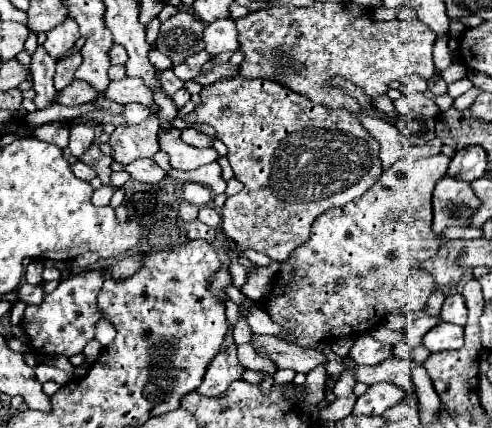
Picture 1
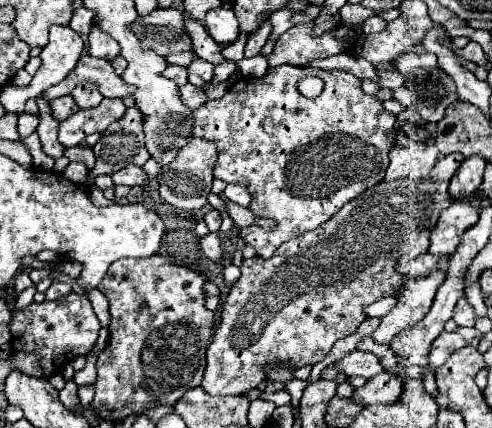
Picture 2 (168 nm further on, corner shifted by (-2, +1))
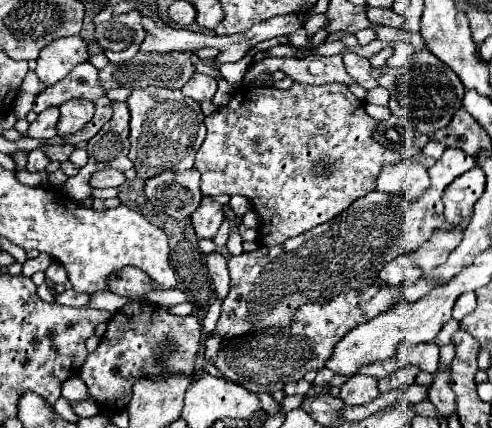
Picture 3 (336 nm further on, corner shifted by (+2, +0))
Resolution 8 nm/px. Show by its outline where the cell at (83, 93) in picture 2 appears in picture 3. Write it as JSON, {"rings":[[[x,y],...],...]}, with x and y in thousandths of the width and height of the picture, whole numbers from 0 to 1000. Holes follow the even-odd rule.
{"rings":[[[146,229],[122,248],[122,285],[118,285],[118,313],[146,313],[163,304],[183,276],[191,271],[191,243],[183,234]]]}

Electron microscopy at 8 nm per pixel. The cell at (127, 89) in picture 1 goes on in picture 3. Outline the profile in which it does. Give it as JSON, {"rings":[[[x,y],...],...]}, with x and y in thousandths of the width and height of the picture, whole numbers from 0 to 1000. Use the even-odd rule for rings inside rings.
{"rings":[[[167,145],[163,154],[154,154],[146,164],[146,173],[138,173],[138,182],[89,206],[73,224],[65,257],[73,266],[81,266],[85,257],[93,257],[102,248],[122,248],[142,229],[175,229],[175,234],[191,238],[195,229],[203,229],[211,220],[215,215],[203,196],[199,159],[191,159],[183,145]]]}

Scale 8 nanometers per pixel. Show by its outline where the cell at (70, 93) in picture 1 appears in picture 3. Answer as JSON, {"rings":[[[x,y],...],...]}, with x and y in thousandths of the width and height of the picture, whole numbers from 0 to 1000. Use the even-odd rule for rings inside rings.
{"rings":[[[102,248],[89,262],[77,266],[77,276],[61,290],[57,318],[77,322],[77,327],[102,327],[114,318],[114,290],[122,280],[122,252]]]}

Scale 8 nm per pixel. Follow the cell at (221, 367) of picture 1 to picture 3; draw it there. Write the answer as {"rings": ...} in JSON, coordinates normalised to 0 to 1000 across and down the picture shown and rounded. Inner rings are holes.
{"rings":[[[907,346],[898,369],[886,374],[882,388],[870,393],[874,407],[874,435],[870,444],[841,472],[829,472],[817,453],[785,453],[772,444],[748,449],[740,463],[720,467],[695,500],[667,514],[663,523],[650,523],[602,556],[585,556],[569,575],[553,575],[545,584],[524,579],[516,589],[492,589],[484,598],[472,598],[463,607],[467,631],[467,682],[451,706],[451,734],[439,757],[435,785],[451,785],[451,804],[463,804],[467,794],[496,785],[504,776],[520,776],[533,766],[589,766],[598,762],[602,724],[618,710],[634,706],[663,706],[679,692],[703,687],[707,678],[728,678],[732,668],[772,668],[772,631],[801,603],[817,593],[833,593],[850,584],[878,547],[878,537],[894,528],[915,528],[902,509],[902,481],[898,481],[898,449],[902,439],[935,407],[951,402],[959,388],[967,388],[963,369],[951,369],[943,350]]]}

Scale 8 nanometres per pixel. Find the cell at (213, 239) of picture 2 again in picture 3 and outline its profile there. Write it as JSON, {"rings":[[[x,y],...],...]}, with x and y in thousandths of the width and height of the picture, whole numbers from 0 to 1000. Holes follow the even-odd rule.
{"rings":[[[443,584],[439,589],[427,589],[419,598],[419,621],[423,621],[423,636],[427,636],[431,654],[435,654],[439,687],[447,696],[455,696],[463,687],[463,668],[467,668],[467,645],[463,645],[463,626],[459,626],[455,593],[447,593]]]}

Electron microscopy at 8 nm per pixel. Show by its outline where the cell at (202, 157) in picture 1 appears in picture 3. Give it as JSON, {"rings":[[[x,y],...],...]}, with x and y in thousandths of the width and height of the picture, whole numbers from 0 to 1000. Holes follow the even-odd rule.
{"rings":[[[268,206],[256,234],[264,252],[264,374],[289,421],[333,397],[382,397],[394,388],[394,364],[415,327],[415,266],[407,243],[346,206]]]}

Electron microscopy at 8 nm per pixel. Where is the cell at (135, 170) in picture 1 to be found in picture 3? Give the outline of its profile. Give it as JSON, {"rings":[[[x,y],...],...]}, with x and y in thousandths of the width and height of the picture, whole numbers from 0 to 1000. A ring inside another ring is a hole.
{"rings":[[[228,393],[203,397],[203,402],[187,407],[187,416],[183,416],[183,430],[187,430],[191,439],[220,439],[220,435],[240,439],[240,435],[248,435],[252,425],[256,425],[252,402],[244,402],[244,397],[228,397]]]}

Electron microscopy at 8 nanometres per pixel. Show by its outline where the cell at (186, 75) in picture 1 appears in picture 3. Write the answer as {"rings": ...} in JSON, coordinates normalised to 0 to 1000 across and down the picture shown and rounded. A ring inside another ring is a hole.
{"rings":[[[394,168],[394,178],[370,206],[370,220],[382,220],[386,229],[411,238],[411,234],[431,234],[431,224],[439,220],[439,206],[443,206],[443,196],[431,178]]]}

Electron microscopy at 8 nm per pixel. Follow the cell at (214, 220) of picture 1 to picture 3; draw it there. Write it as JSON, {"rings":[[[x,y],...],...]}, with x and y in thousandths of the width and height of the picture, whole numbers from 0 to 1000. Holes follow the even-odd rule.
{"rings":[[[415,458],[398,495],[390,500],[390,523],[407,556],[435,556],[451,523],[451,481]]]}

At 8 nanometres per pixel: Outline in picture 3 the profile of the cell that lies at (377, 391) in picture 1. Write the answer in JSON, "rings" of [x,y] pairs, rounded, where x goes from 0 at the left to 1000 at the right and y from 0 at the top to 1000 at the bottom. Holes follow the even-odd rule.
{"rings":[[[720,874],[707,883],[707,893],[691,907],[691,930],[707,949],[732,949],[756,939],[772,921],[768,911],[768,883],[756,879],[732,879]]]}

